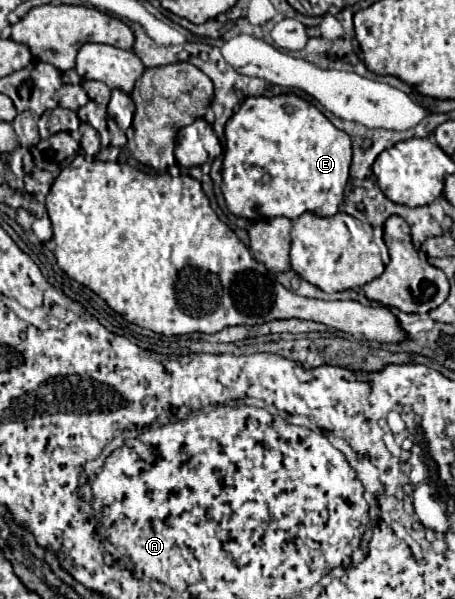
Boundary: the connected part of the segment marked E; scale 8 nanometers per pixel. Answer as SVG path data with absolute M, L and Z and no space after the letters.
M298 95L246 97L246 101L240 105L240 111L236 111L226 123L222 193L228 209L236 217L244 217L250 221L270 217L298 219L306 211L320 217L332 217L338 213L344 199L350 159L350 137L334 127L328 117L306 99L300 99Z

